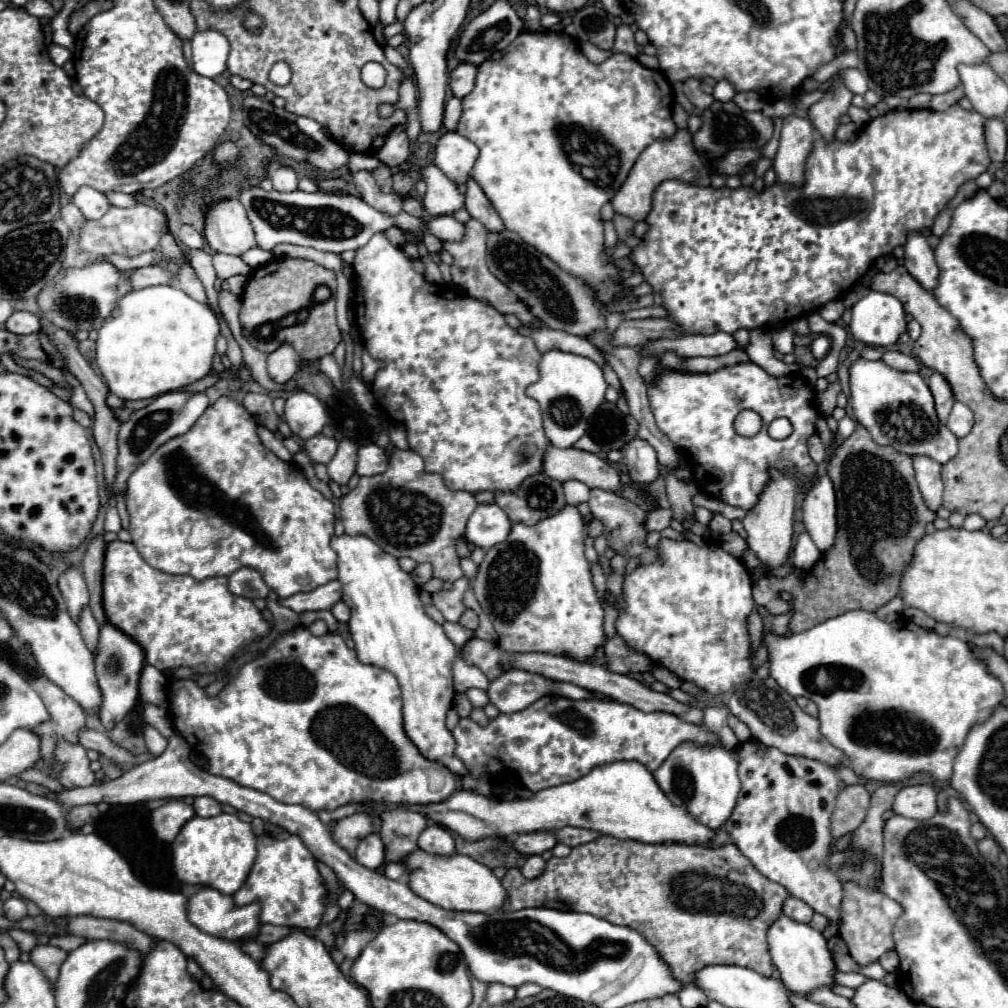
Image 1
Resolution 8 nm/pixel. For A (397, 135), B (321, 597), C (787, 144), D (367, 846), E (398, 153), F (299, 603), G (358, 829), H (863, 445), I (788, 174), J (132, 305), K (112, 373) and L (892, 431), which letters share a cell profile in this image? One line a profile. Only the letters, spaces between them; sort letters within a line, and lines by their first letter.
A E
B F
C I
D
G
H
J K
L

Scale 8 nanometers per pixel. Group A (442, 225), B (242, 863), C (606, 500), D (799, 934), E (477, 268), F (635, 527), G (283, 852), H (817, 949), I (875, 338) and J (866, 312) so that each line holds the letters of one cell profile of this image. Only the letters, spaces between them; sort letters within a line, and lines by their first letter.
A
B
C F
D H
E
G
I J

